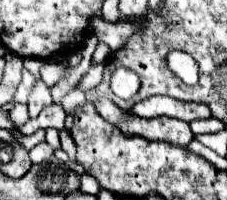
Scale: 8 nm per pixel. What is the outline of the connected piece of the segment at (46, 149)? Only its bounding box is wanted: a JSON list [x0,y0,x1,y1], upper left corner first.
[29,142,54,164]

